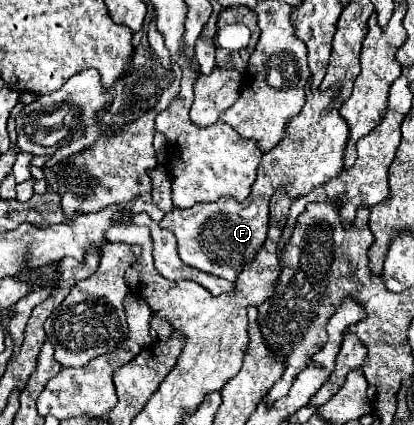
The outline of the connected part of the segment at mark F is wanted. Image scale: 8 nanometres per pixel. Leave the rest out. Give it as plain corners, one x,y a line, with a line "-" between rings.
334,86
330,92
310,92
310,88
306,90
306,104
302,106
300,114
290,120
286,140
262,156
258,178
244,202
236,202
234,198
224,196
218,202
194,204
186,210
174,208
172,212
164,214
160,224
174,232
178,240
178,254
184,264
236,282
238,272
242,272
242,268
256,258
266,240
270,196
278,188
284,188
286,194
296,200
306,196
310,190
324,186
328,180
338,178
342,172
342,146
348,140
348,124
338,112
340,102
336,100
336,94
338,86

